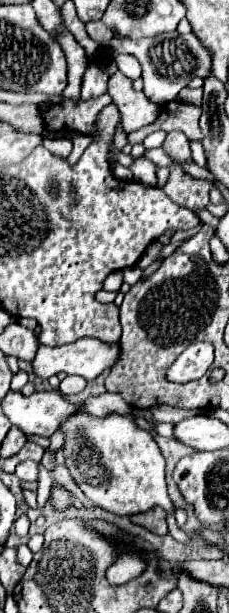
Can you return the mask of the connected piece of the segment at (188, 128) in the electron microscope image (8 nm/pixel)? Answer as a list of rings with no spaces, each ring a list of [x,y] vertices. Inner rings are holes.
[[[173,100],[173,102],[169,102],[167,106],[161,108],[161,114],[153,124],[131,132],[129,134],[129,144],[143,142],[143,138],[149,136],[155,130],[163,130],[163,132],[181,130],[189,140],[203,140],[203,134],[201,134],[199,127],[201,114],[202,108],[199,108],[199,106]]]

